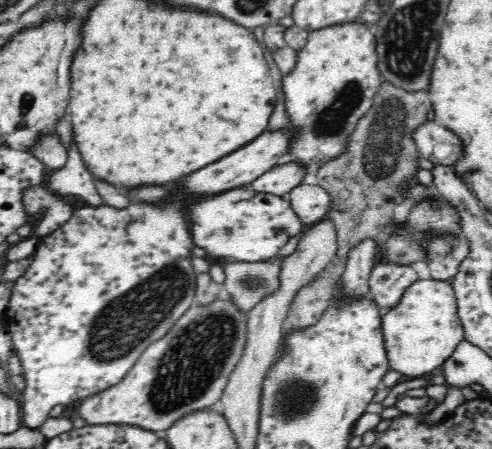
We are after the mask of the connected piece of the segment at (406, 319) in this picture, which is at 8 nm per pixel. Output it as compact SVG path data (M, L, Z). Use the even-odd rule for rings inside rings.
M418 279L403 292L394 308L388 308L381 323L390 370L412 378L428 375L445 364L463 340L455 292L448 281Z

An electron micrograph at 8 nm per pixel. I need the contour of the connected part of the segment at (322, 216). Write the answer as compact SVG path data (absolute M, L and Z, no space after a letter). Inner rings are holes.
M304 182L289 192L291 207L307 229L326 220L331 207L330 195L316 183Z

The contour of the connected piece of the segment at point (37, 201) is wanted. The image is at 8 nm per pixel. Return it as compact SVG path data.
M42 185L28 186L22 190L22 204L26 217L44 212L44 218L38 222L34 237L40 239L55 232L65 222L72 218L72 206L62 200L60 195L50 192Z

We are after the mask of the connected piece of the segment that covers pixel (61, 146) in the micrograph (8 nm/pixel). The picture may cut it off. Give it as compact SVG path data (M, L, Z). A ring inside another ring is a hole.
M57 130L38 132L36 142L26 148L34 158L40 160L48 170L64 168L68 158L68 147L62 142Z

